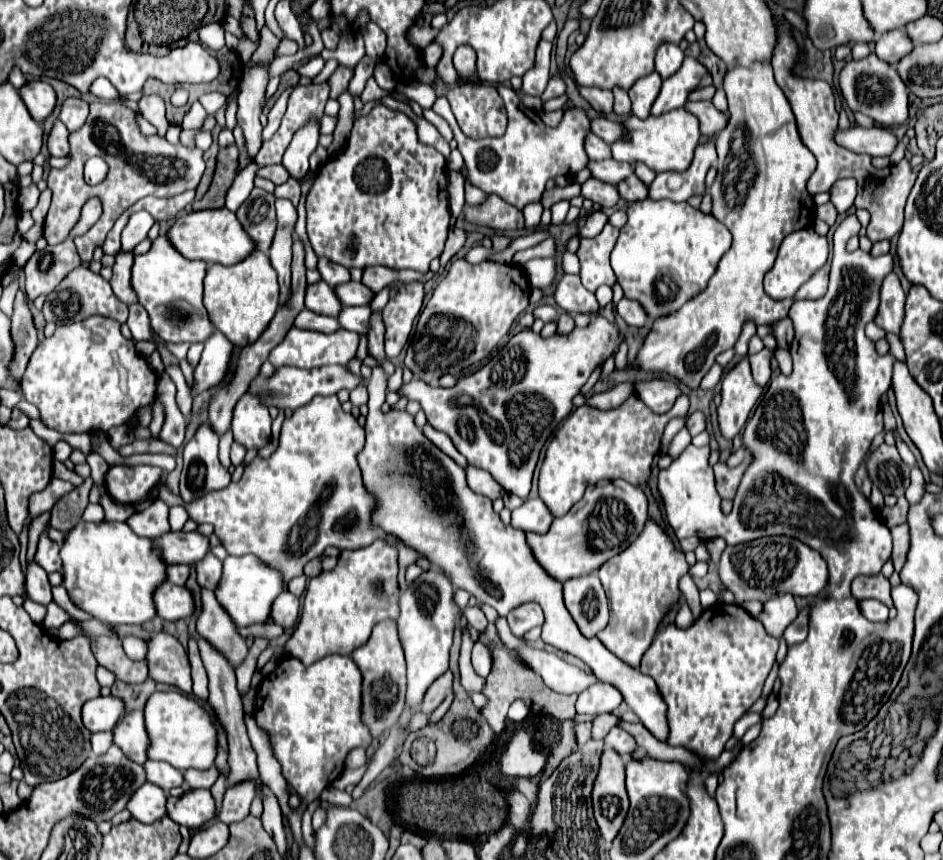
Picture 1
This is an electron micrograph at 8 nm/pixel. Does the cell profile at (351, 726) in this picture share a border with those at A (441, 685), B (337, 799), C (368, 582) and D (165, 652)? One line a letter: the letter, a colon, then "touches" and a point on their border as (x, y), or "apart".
A: apart
B: touches (324, 789)
C: touches (315, 661)
D: apart

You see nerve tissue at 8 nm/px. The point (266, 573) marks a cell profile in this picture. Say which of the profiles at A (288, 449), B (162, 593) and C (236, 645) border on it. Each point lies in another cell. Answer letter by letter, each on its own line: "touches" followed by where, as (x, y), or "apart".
A: touches (263, 562)
B: apart
C: touches (226, 611)

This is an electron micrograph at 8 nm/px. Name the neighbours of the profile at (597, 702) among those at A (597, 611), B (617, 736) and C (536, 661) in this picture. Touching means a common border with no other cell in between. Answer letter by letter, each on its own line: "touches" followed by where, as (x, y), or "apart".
A: apart
B: apart
C: touches (587, 687)

